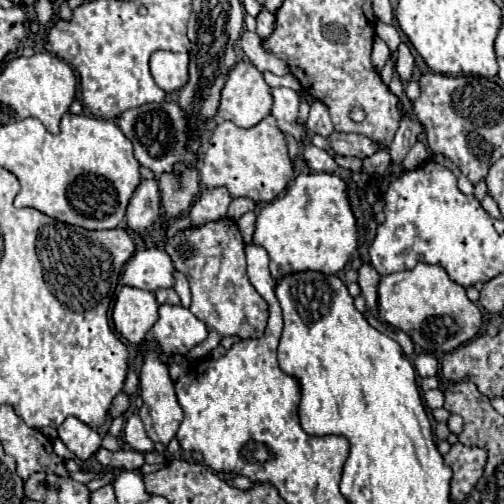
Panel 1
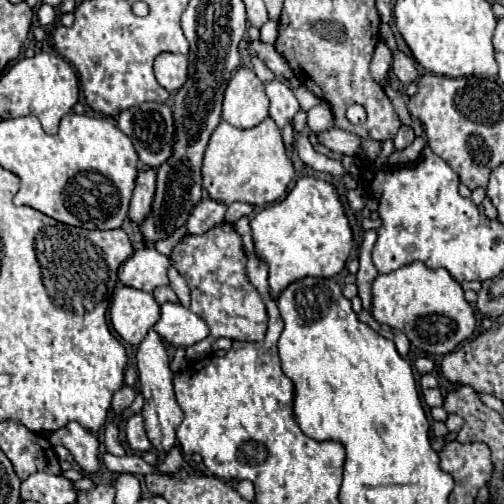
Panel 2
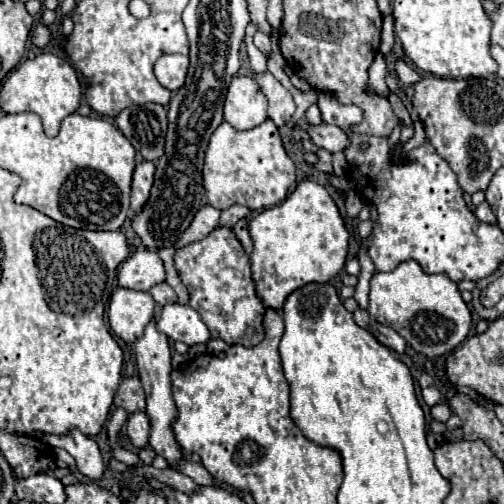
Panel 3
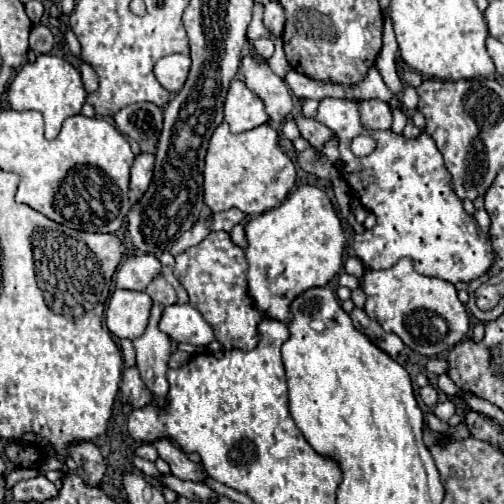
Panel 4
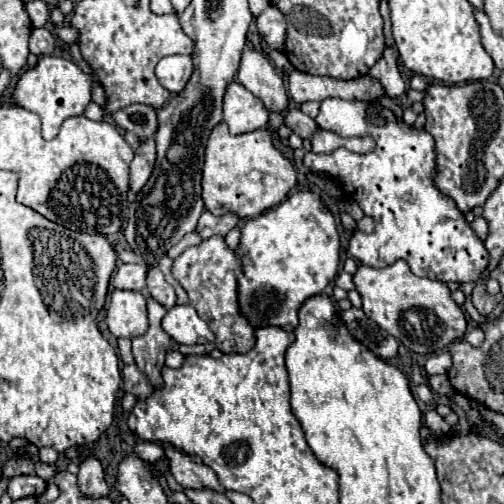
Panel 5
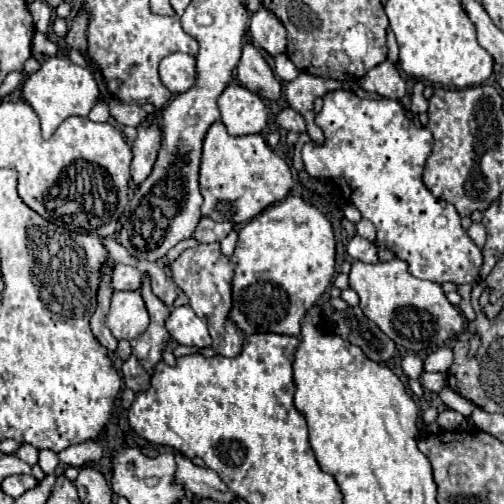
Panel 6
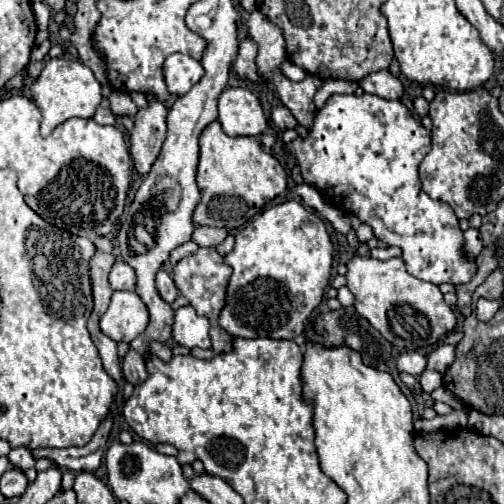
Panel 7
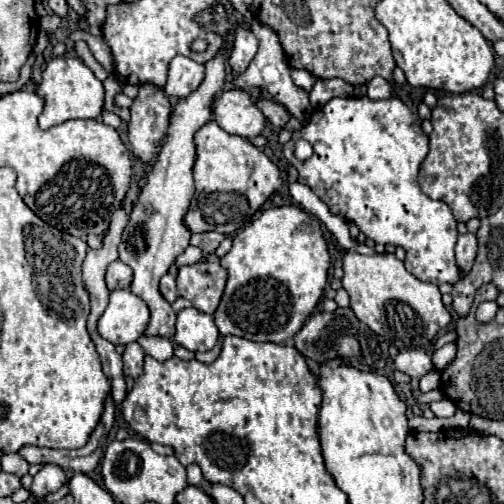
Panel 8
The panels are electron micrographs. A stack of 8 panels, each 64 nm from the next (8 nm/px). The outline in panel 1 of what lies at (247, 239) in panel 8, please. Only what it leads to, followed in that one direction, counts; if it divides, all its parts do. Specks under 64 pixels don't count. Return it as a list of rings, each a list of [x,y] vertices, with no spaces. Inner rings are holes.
[[[330,172],[296,176],[286,194],[260,208],[254,242],[266,248],[274,280],[302,270],[340,272],[358,246],[358,226],[348,198],[348,184]]]

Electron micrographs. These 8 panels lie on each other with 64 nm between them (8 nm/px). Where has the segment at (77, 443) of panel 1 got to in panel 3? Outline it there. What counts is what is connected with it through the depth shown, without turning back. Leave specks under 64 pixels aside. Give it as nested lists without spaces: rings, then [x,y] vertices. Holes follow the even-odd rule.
[[[72,428],[72,432],[66,432],[64,436],[50,434],[50,436],[46,436],[46,442],[52,446],[64,448],[76,460],[78,470],[86,478],[98,480],[102,476],[104,462],[102,462],[98,444],[90,436],[84,436],[78,428]]]

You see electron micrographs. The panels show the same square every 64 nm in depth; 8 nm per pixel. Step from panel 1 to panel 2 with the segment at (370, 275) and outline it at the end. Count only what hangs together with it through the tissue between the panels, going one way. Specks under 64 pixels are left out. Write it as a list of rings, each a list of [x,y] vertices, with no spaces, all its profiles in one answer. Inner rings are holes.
[[[368,230],[362,242],[362,248],[360,248],[360,270],[356,274],[356,286],[358,286],[358,296],[362,298],[364,310],[372,308],[372,282],[378,276],[378,270],[374,268],[372,258],[370,258],[370,252],[372,252],[376,239],[377,230]]]

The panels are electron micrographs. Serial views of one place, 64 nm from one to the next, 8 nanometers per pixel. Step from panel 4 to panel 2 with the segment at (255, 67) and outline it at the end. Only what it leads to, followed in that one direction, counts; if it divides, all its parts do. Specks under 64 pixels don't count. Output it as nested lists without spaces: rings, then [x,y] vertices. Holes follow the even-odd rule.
[[[268,82],[266,94],[270,98],[270,116],[278,124],[278,128],[284,128],[292,122],[294,114],[300,110],[300,104],[294,96],[294,92],[288,86],[282,86],[280,82]]]

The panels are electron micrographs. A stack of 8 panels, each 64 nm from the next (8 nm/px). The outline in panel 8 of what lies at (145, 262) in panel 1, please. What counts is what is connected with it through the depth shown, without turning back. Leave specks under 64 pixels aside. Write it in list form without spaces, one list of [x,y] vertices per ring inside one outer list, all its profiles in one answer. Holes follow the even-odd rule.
[[[116,260],[108,266],[106,272],[106,284],[110,290],[118,290],[118,288],[130,288],[132,282],[132,268],[128,268],[124,262]]]

